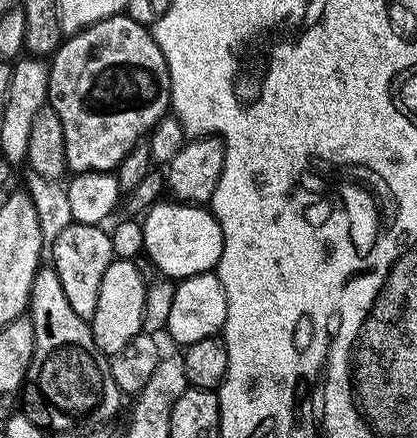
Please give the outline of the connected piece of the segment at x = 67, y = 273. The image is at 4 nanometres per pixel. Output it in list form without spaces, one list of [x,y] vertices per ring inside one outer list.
[[[79,221],[64,227],[52,244],[49,260],[56,275],[60,275],[60,284],[64,287],[64,296],[76,315],[90,318],[96,315],[96,298],[100,291],[100,279],[104,271],[115,261],[112,251],[112,239],[102,225],[85,225]]]

